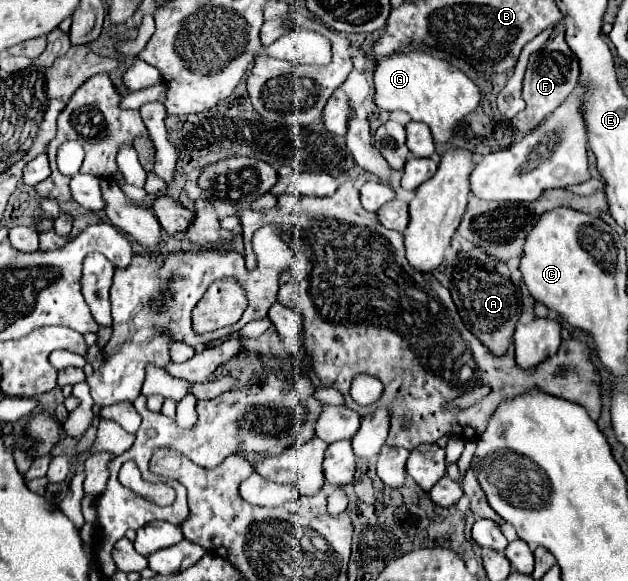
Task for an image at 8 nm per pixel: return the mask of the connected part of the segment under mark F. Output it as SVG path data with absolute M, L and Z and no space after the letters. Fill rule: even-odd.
M558 23L552 33L552 41L546 41L544 47L532 53L530 57L522 89L522 99L526 101L526 109L520 111L516 117L512 117L512 127L522 133L528 133L536 125L540 125L540 121L546 115L550 115L576 89L578 77L580 77L580 65L572 49L568 49L568 43L564 41L564 25Z

